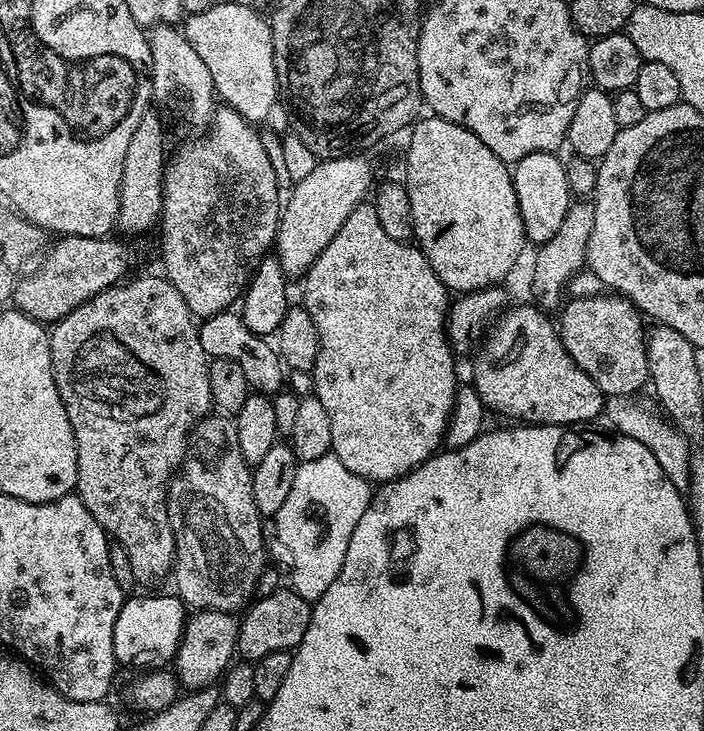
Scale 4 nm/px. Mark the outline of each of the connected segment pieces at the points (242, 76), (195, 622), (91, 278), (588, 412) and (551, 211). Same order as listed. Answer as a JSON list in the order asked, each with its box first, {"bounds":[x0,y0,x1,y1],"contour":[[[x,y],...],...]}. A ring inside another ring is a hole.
[{"bounds":[182,2,280,122],"contour":[[[214,2],[206,10],[191,13],[183,21],[182,31],[206,70],[210,70],[216,95],[227,107],[250,122],[264,120],[271,114],[276,100],[278,104],[280,83],[276,77],[272,25],[265,17],[263,20],[244,4]]]},{"bounds":[174,610,239,689],"contour":[[[196,610],[184,621],[184,633],[176,651],[174,671],[185,689],[213,687],[228,672],[236,655],[239,619],[230,612]]]},{"bounds":[11,236,132,322],"contour":[[[60,236],[57,244],[39,257],[35,265],[37,268],[17,280],[11,299],[15,311],[24,312],[41,322],[55,322],[66,318],[66,314],[78,306],[90,302],[90,298],[108,288],[115,288],[132,268],[132,248],[123,244],[128,243],[123,239],[112,239],[103,236]]]},{"bounds":[470,304,605,425],"contour":[[[528,304],[499,313],[498,319],[487,329],[482,343],[475,349],[470,384],[481,396],[485,409],[492,411],[493,408],[504,416],[513,416],[516,419],[513,421],[587,425],[599,412],[601,415],[605,411],[605,394],[576,365],[574,358],[570,358],[560,341],[557,325],[548,321],[549,313]]]},{"bounds":[511,152,574,246],"contour":[[[556,152],[526,154],[526,158],[519,160],[511,169],[514,194],[518,194],[518,210],[524,223],[524,234],[536,246],[554,238],[554,233],[562,226],[562,218],[566,218],[568,205],[574,200],[571,190],[566,186],[565,161],[558,157]]]}]

